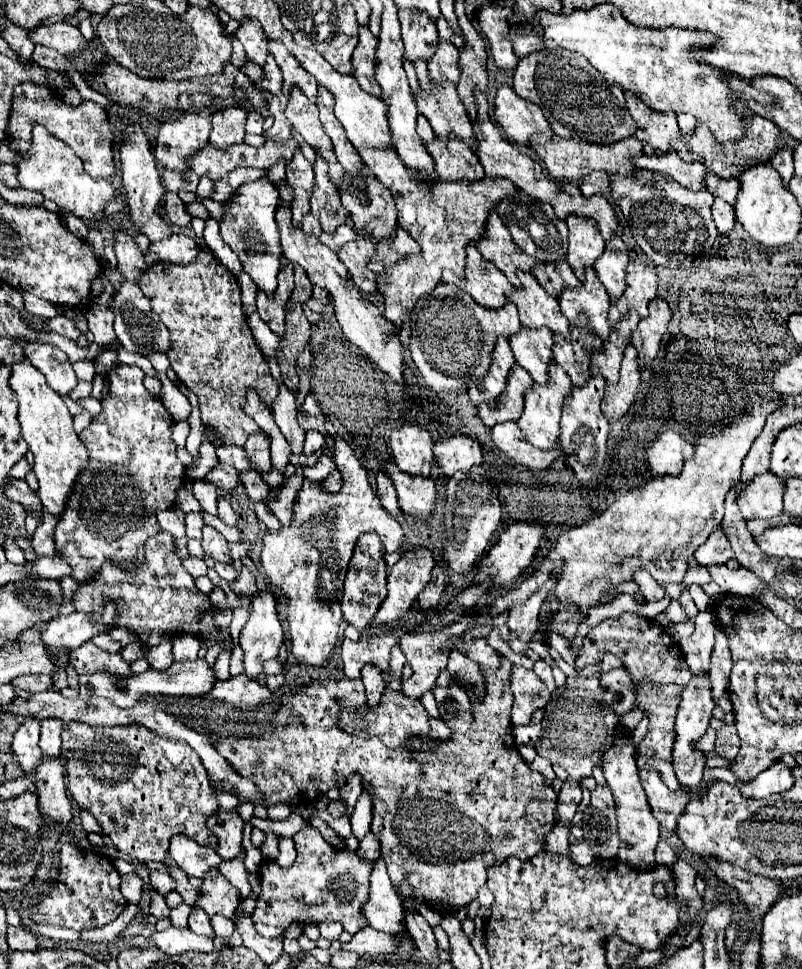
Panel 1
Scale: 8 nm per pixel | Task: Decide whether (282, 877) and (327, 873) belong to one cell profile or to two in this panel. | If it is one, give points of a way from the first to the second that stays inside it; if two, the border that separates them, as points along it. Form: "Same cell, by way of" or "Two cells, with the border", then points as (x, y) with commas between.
Same cell, by way of (305, 873)

